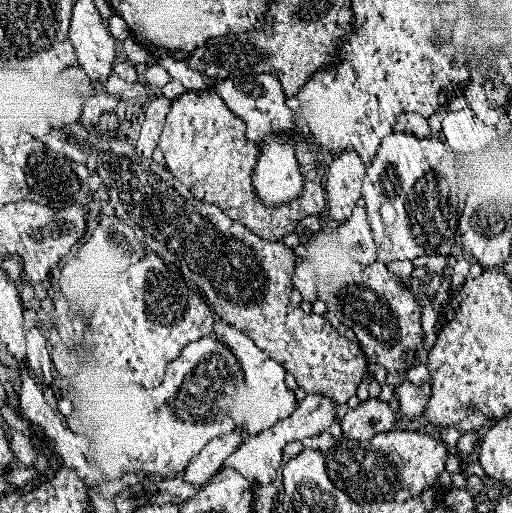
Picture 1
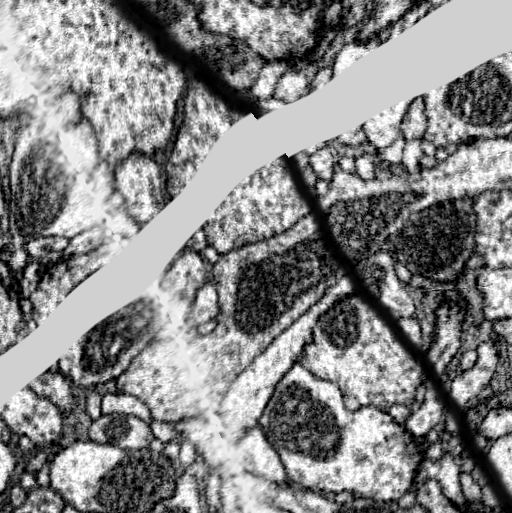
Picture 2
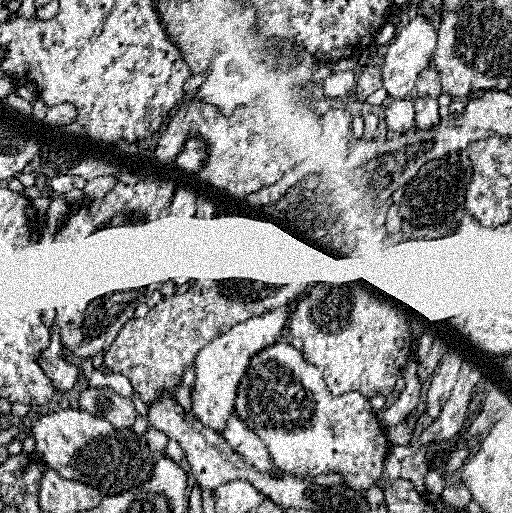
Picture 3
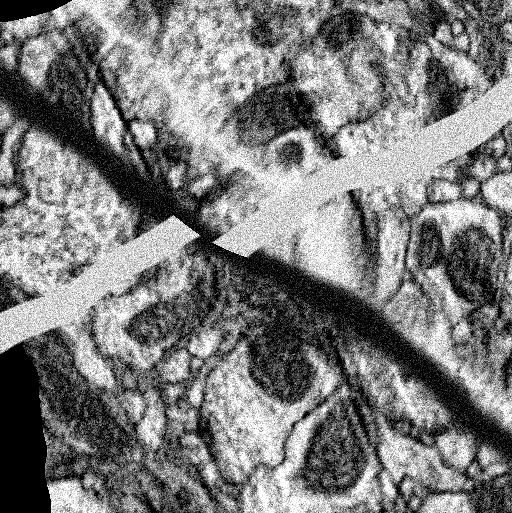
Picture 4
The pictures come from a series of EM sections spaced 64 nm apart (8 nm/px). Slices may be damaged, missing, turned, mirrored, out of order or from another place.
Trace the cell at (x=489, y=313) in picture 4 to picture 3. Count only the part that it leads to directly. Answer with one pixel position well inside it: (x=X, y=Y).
(x=61, y=185)

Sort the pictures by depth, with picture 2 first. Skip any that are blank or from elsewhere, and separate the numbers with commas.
2, 3, 1, 4

